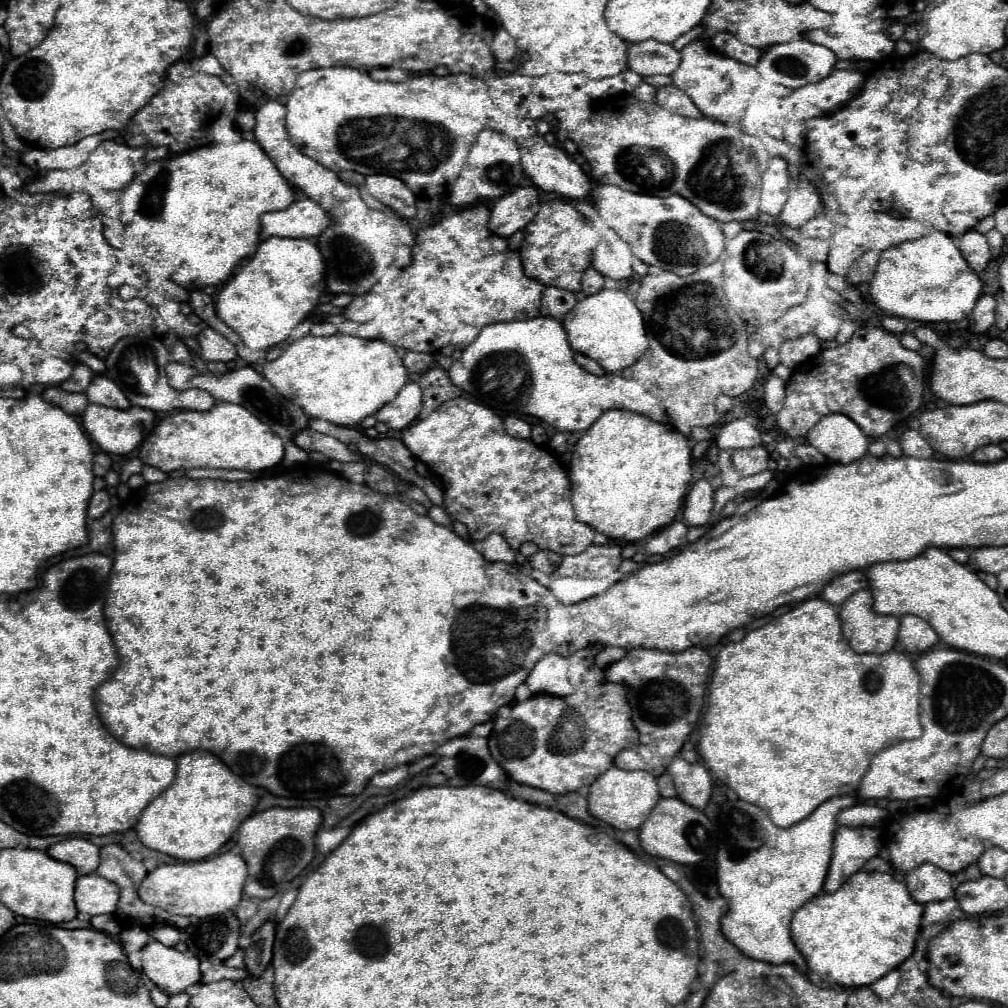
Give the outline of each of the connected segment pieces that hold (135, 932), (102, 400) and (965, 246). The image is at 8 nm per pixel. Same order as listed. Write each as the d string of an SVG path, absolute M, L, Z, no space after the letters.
M133 925L133 927L125 929L125 931L121 931L121 935L119 935L121 949L127 955L133 953L133 951L139 951L147 943L147 939L149 939L147 931L143 927L139 927L139 925Z
M97 375L91 381L91 385L87 389L87 399L91 403L113 407L113 409L129 409L131 407L131 403L123 395L123 391L109 377L103 377L103 375Z
M967 231L961 237L959 249L961 249L963 259L967 261L969 269L975 271L975 273L981 273L987 267L989 259L991 259L991 251L989 251L987 239L985 239L985 235L981 235L977 231Z

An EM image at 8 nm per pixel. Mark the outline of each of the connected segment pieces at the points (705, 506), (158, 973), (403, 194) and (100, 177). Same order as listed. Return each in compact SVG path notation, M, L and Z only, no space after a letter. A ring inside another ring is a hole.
M697 481L687 497L683 507L683 517L687 525L705 525L713 509L713 489L707 481Z
M149 941L141 949L141 959L143 973L167 995L185 991L201 977L197 957L179 953L177 949L165 947L159 941Z
M369 175L365 179L365 185L375 199L379 199L383 205L395 209L405 219L413 219L419 215L419 211L415 207L415 195L397 177ZM413 209L415 209L415 213L413 213Z
M105 139L87 159L89 179L105 191L121 191L135 179L135 163L141 161L145 149L127 147Z

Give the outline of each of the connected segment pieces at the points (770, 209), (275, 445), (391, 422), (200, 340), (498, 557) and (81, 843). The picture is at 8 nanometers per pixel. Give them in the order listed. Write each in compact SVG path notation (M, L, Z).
M771 159L769 169L763 175L763 183L761 183L761 211L767 215L777 215L785 201L787 195L783 195L789 187L789 173L787 173L787 165L783 159Z
M217 403L207 413L177 411L163 417L153 433L143 441L139 459L143 465L153 465L165 473L191 467L261 471L277 465L283 459L283 453L285 445L269 425L263 425L263 421L241 405Z
M415 381L405 383L405 387L399 391L399 395L383 405L375 419L383 421L391 429L405 429L421 411L421 389Z
M205 327L199 335L197 335L197 345L199 345L199 355L205 361L233 361L237 357L235 347L217 331L213 331L211 327Z
M491 533L483 541L483 555L489 561L505 561L505 563L513 563L515 561L513 549L507 545L507 541L499 533Z
M81 837L59 841L51 845L45 853L57 861L69 863L77 873L91 873L99 865L99 847Z

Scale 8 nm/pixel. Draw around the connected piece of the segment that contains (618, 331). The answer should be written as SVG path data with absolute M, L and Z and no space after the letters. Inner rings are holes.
M601 289L595 295L583 297L567 315L563 315L561 323L567 331L571 347L599 361L607 373L617 373L631 367L647 349L643 315L635 301L629 299L621 289Z

